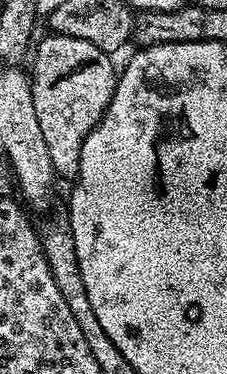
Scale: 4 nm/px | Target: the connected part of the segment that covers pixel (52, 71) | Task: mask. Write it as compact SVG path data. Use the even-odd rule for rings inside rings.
M47 33L47 36L41 39L33 51L35 64L29 67L33 105L37 109L37 122L40 123L41 133L45 136L45 145L49 148L49 157L53 160L55 174L60 180L71 181L79 173L85 137L89 137L93 128L102 121L103 114L111 103L117 82L117 67L115 71L115 63L111 60L114 58L108 52L97 49L97 45L84 39L54 33Z

